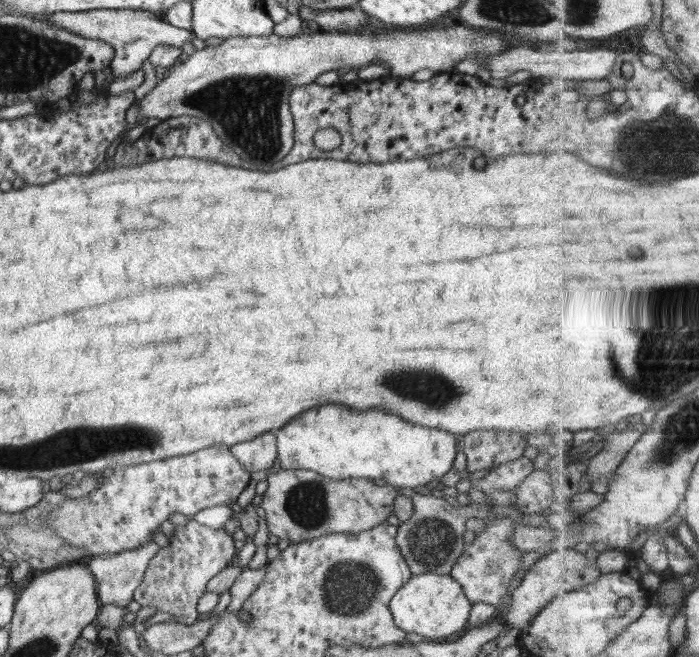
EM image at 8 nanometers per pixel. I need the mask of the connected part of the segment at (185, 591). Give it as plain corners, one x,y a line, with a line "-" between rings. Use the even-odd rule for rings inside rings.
188,516
184,526
175,526
174,534
169,536
168,546
160,548
158,553
150,558
133,600
142,607
152,606
157,611
166,612
168,616
174,617
175,623
197,623
203,618
198,614
198,601
205,594
206,584
232,564
237,554
234,541
225,529
214,530

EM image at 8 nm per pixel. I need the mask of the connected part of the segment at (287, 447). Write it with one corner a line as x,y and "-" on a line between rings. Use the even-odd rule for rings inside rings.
325,404
301,412
276,430
282,469
316,471
328,479
384,478
388,485
416,488
437,482
452,470
455,435
402,420
380,410
352,410

